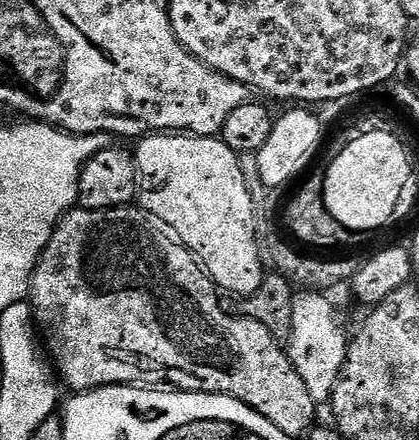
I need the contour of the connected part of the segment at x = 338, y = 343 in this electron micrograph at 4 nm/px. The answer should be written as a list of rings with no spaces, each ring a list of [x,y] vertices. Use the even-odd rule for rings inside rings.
[[[304,290],[294,295],[291,334],[287,341],[289,360],[299,372],[299,378],[303,378],[307,394],[311,394],[311,398],[319,406],[324,405],[324,400],[326,403],[333,395],[333,387],[339,378],[339,370],[343,366],[347,347],[347,332],[345,336],[329,298],[324,292]]]

